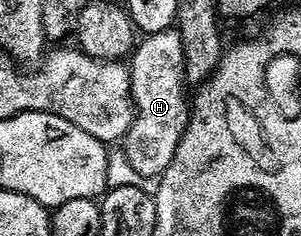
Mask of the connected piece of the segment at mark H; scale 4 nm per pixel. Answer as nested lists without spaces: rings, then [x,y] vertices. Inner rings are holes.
[[[174,28],[144,35],[134,45],[127,65],[133,93],[133,119],[131,128],[125,133],[123,149],[136,172],[147,177],[160,176],[171,160],[175,160],[175,148],[179,148],[191,109],[187,94],[185,98],[187,83],[179,30]]]

